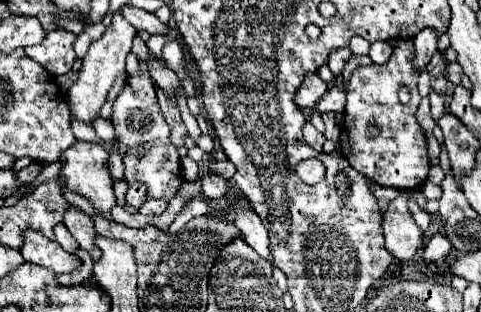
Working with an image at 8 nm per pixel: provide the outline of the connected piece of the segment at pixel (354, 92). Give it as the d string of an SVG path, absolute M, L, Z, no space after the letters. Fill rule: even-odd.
M399 40L395 44L389 62L355 68L347 86L347 106L339 142L343 156L359 174L363 174L367 180L375 184L389 186L395 190L421 188L431 168L427 156L425 132L415 118L421 94L417 90L419 72L413 66L413 54L415 54L413 40ZM401 84L409 84L411 88L409 104L401 104L397 98L397 88ZM371 126L379 128L377 136L369 134Z

